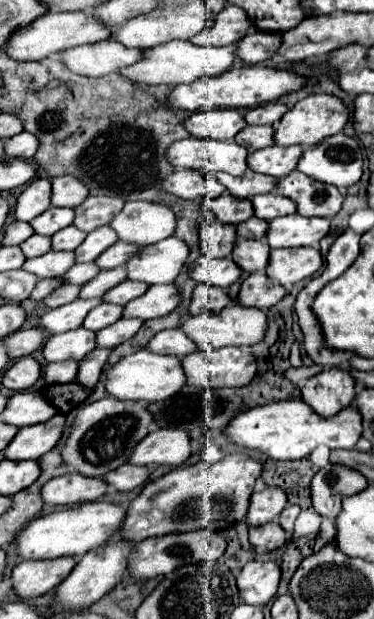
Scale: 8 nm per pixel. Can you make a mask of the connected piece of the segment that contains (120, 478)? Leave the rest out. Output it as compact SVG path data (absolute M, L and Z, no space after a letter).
M121 465L121 469L115 469L113 473L107 473L103 479L115 487L117 491L133 491L141 485L147 483L149 479L149 467L143 467L143 465Z

